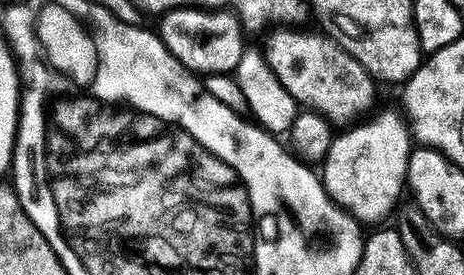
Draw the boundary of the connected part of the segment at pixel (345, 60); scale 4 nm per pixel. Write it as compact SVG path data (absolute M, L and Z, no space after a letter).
M280 28L284 30L274 30L270 34L270 39L264 47L266 62L270 65L271 71L275 74L276 80L287 89L287 92L294 97L298 104L303 107L316 110L319 114L330 119L331 123L349 123L359 117L358 110L362 110L374 98L375 79L370 77L356 59L347 50L340 48L336 40L332 40L327 34L314 30L292 30L296 28Z

